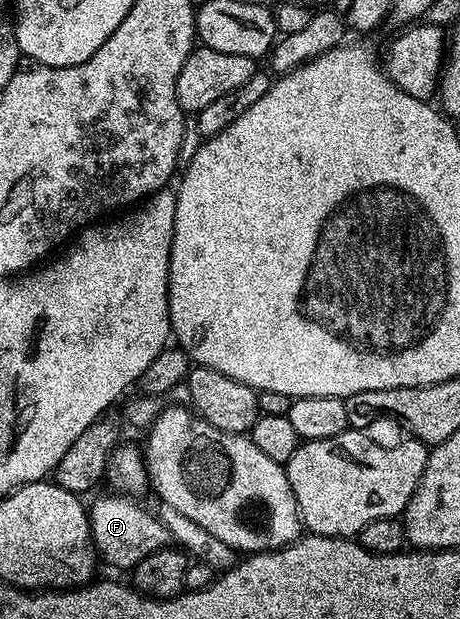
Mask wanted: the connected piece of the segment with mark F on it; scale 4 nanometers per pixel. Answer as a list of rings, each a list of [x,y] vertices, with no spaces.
[[[107,492],[101,498],[90,502],[88,521],[92,523],[92,543],[96,546],[96,553],[112,566],[124,572],[131,571],[150,552],[167,547],[170,539],[166,528],[160,523],[151,509],[143,510],[137,499],[125,496],[119,492]]]

